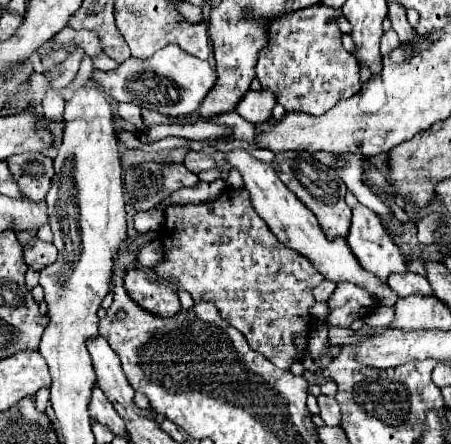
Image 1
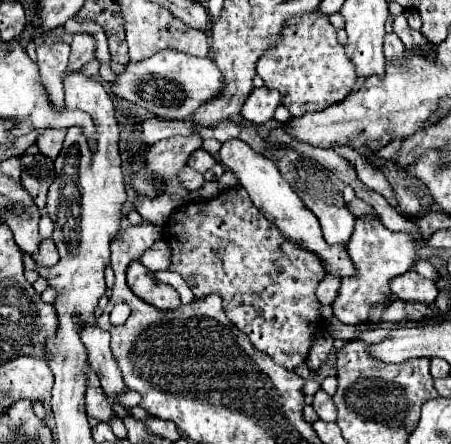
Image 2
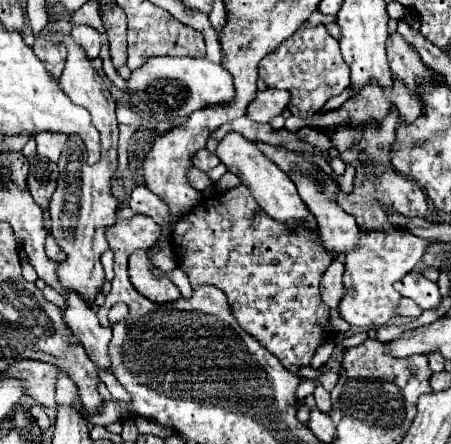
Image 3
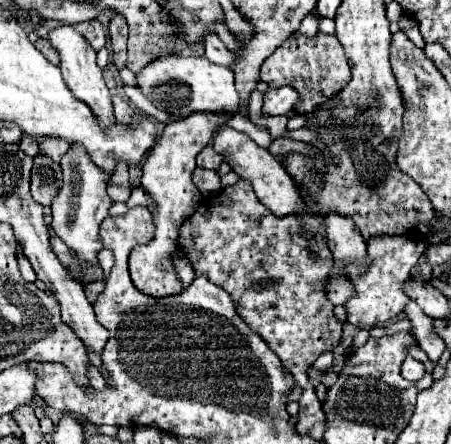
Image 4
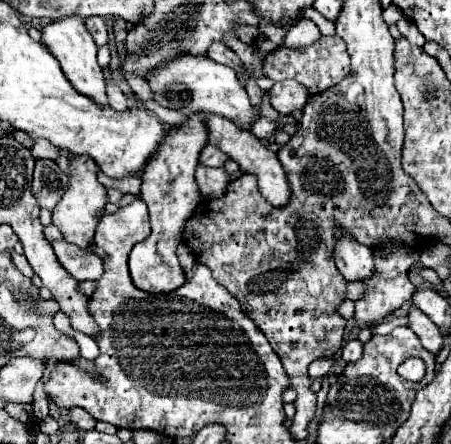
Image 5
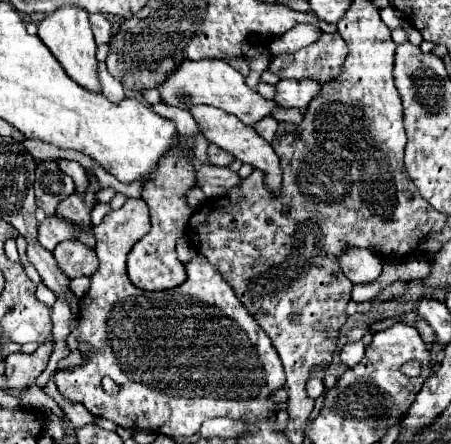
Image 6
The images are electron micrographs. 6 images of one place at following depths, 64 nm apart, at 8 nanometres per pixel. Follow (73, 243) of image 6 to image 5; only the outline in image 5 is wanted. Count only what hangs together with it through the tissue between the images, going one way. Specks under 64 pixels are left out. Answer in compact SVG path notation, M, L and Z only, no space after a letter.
M60 240L52 244L54 254L58 262L64 266L64 270L76 278L76 280L98 280L102 268L102 260L92 252L84 250L76 244L68 244L66 240Z

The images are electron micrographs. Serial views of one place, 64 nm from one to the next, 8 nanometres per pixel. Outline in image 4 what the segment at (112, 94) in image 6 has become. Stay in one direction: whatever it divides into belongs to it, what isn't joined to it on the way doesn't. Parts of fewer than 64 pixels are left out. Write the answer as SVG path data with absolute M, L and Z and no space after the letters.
M112 96L112 104L114 104L114 114L120 122L128 122L134 116L134 110L120 96Z

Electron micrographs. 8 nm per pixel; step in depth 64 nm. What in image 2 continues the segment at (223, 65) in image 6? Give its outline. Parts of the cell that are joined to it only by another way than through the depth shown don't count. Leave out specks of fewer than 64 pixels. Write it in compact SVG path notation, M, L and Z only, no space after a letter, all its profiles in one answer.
M164 50L136 64L128 64L126 72L112 84L112 92L124 100L136 102L158 118L186 120L204 102L222 94L224 76L210 58L194 58L188 54Z

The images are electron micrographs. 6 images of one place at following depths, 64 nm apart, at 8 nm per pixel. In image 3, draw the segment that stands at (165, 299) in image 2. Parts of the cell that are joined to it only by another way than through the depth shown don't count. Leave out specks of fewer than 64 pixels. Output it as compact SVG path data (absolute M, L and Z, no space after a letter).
M134 250L130 256L130 282L134 288L154 300L154 302L172 302L180 298L180 290L176 284L162 272L158 270L150 256L148 250Z

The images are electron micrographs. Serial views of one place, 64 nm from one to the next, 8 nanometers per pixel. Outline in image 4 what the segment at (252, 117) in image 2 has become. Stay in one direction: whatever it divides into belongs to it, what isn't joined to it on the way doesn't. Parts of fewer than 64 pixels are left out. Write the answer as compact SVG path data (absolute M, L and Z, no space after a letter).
M280 86L280 88L270 88L264 94L264 106L262 114L266 116L278 116L278 114L288 114L296 108L300 100L300 94L294 86Z

